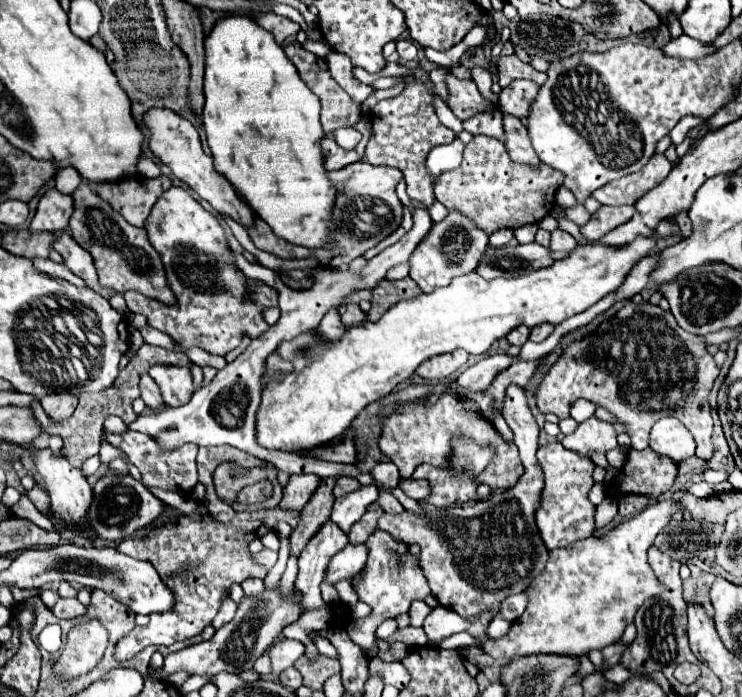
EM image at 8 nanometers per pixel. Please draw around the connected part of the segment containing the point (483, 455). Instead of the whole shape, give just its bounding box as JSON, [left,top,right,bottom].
[412,438,494,508]

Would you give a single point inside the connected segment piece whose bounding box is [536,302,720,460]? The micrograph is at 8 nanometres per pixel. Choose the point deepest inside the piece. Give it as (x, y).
(641, 365)

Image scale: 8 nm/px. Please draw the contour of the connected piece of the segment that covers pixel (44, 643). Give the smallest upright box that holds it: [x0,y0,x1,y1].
[40,624,62,651]

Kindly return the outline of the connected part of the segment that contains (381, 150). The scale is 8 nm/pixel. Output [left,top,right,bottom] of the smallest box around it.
[364,61,456,206]

